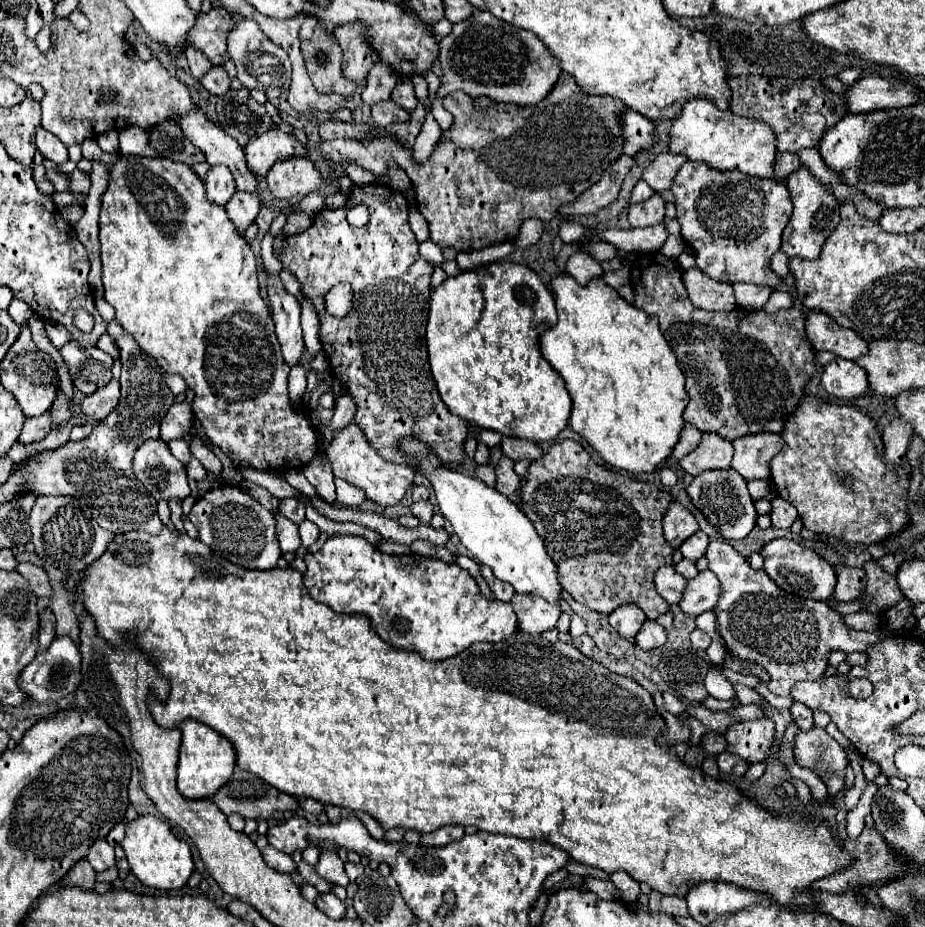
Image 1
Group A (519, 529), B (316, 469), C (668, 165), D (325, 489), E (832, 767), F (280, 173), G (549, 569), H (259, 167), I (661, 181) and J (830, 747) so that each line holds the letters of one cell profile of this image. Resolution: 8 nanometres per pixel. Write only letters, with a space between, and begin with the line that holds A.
A G
B D
C I
E J
F
H

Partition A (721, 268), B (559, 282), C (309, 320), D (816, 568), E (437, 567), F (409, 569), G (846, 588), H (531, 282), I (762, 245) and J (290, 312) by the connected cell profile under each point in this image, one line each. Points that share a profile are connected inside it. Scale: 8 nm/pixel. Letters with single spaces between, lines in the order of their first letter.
A I
B
C
D
E F
G
H
J

